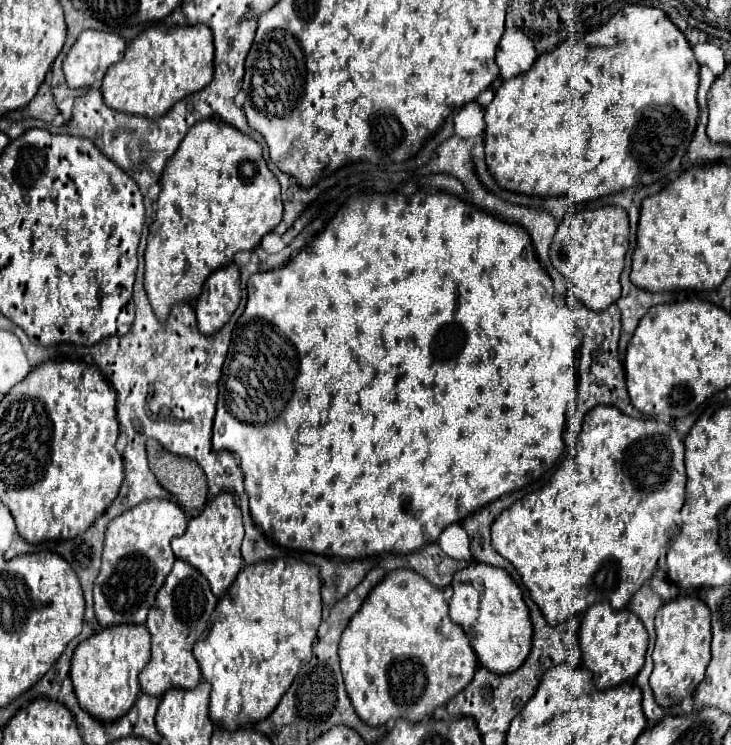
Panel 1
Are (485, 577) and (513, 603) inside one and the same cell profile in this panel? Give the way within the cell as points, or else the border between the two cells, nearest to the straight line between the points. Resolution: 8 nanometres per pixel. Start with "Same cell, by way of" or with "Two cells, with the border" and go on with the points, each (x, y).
Same cell, by way of (503, 595), (509, 604)

